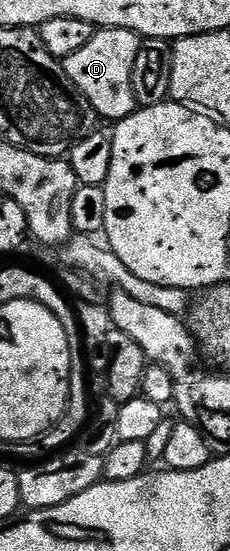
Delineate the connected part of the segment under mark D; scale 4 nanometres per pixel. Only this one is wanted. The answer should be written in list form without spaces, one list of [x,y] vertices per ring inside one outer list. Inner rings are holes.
[[[100,28],[73,54],[62,61],[65,74],[77,86],[77,90],[93,106],[96,117],[103,116],[110,122],[129,118],[137,111],[133,94],[133,62],[137,62],[137,50],[141,37],[127,28]]]

